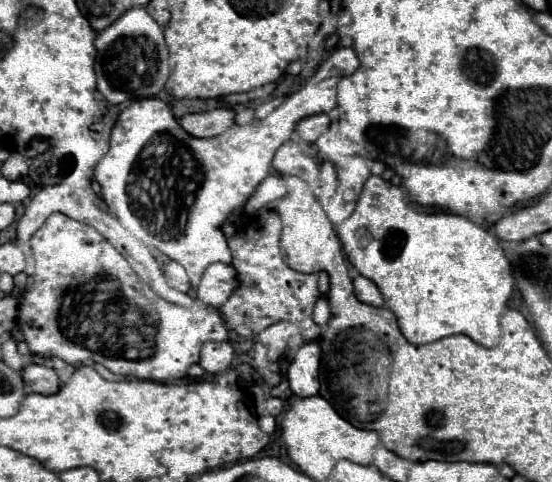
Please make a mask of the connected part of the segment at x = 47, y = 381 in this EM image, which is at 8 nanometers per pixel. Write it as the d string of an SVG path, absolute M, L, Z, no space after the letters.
M29 364L23 370L23 376L25 376L25 382L27 382L27 390L33 392L33 394L51 396L51 394L57 394L61 390L61 386L63 386L59 376L57 376L57 370L51 368L51 366Z

